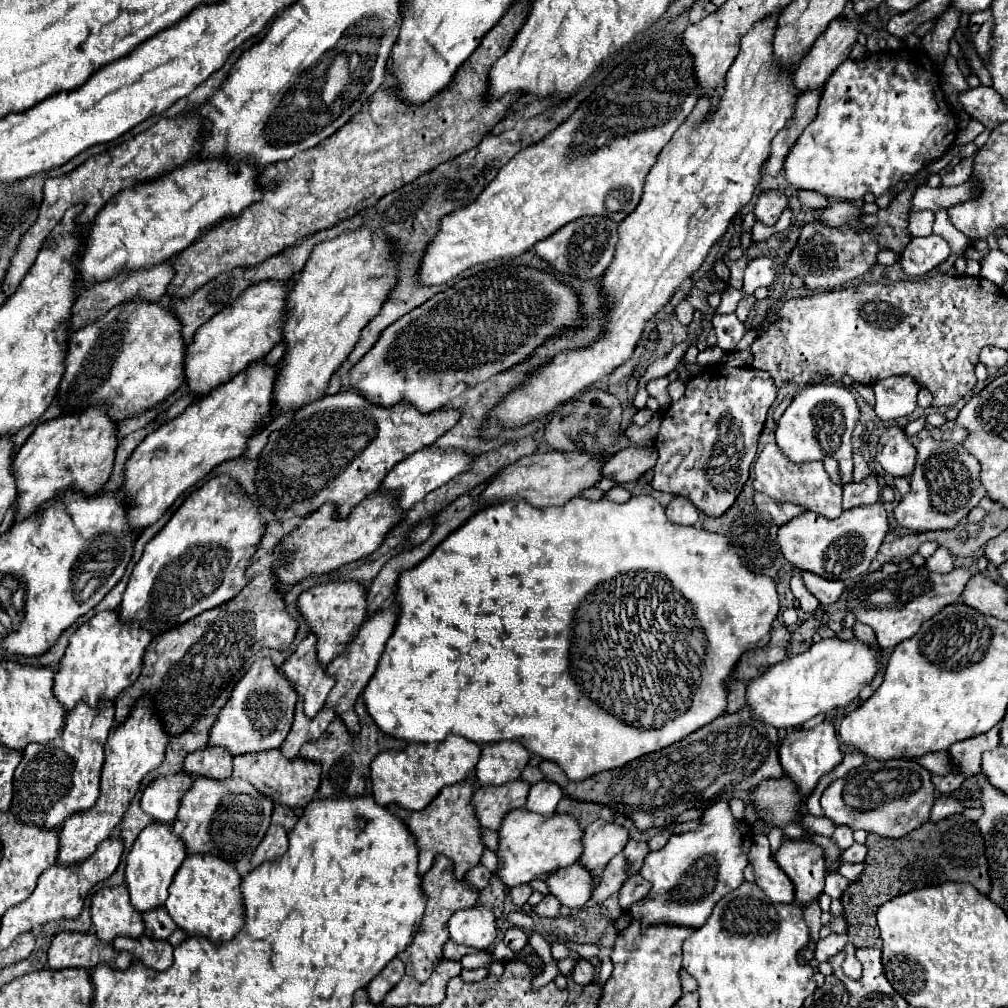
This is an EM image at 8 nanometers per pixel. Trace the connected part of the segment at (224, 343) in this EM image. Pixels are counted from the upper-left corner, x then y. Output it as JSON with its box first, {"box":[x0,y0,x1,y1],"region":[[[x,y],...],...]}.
{"box":[184,280,288,400],"region":[[[272,280],[246,288],[228,308],[216,314],[208,324],[200,326],[196,340],[186,346],[184,372],[188,394],[194,400],[210,394],[220,384],[244,372],[252,362],[262,360],[276,344],[282,342],[280,324],[284,322],[284,298],[288,286]]]}

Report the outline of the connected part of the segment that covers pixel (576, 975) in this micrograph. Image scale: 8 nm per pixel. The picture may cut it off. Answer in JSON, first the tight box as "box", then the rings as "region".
{"box":[572,958,594,986],"region":[[[580,958],[580,960],[576,962],[576,966],[574,966],[572,978],[574,978],[578,984],[582,984],[582,986],[590,984],[590,982],[592,982],[592,978],[594,978],[594,966],[592,966],[588,960]]]}

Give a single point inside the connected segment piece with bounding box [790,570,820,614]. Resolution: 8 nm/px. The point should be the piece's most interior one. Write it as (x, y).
(808, 604)

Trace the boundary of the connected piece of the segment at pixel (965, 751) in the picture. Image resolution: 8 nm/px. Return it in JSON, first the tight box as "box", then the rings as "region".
{"box":[948,728,1000,778],"region":[[[1000,728],[988,730],[988,734],[980,734],[976,738],[968,738],[960,744],[952,744],[948,754],[952,756],[952,764],[956,764],[956,772],[970,778],[980,774],[980,756],[986,750],[992,750],[1000,744]]]}

